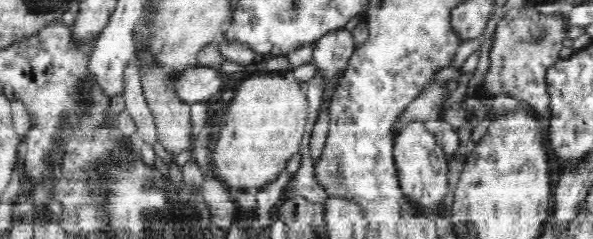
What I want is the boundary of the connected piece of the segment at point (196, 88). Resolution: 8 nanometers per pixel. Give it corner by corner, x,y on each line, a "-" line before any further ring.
195,67
184,70
173,86
175,98
184,103
204,102
219,96
223,91
224,74
210,67

